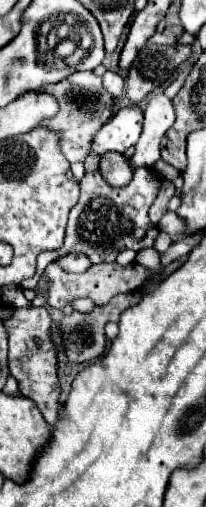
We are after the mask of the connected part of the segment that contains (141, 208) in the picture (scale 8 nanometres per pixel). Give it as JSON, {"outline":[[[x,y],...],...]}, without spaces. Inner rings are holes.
{"outline":[[[137,168],[131,184],[125,186],[125,188],[109,186],[100,172],[85,174],[83,180],[81,180],[81,198],[69,212],[65,244],[59,248],[59,252],[43,252],[43,254],[39,254],[37,256],[37,272],[35,272],[35,276],[23,280],[21,288],[33,288],[37,284],[37,280],[39,280],[41,270],[45,270],[45,266],[49,262],[53,262],[57,256],[65,256],[69,252],[83,252],[83,254],[87,254],[91,258],[93,264],[99,264],[99,262],[113,262],[115,256],[123,248],[137,248],[139,250],[139,248],[153,246],[159,230],[153,228],[153,224],[149,222],[147,210],[153,204],[159,186],[161,186],[161,178],[151,168]],[[125,220],[131,220],[131,234],[121,228]]]}

